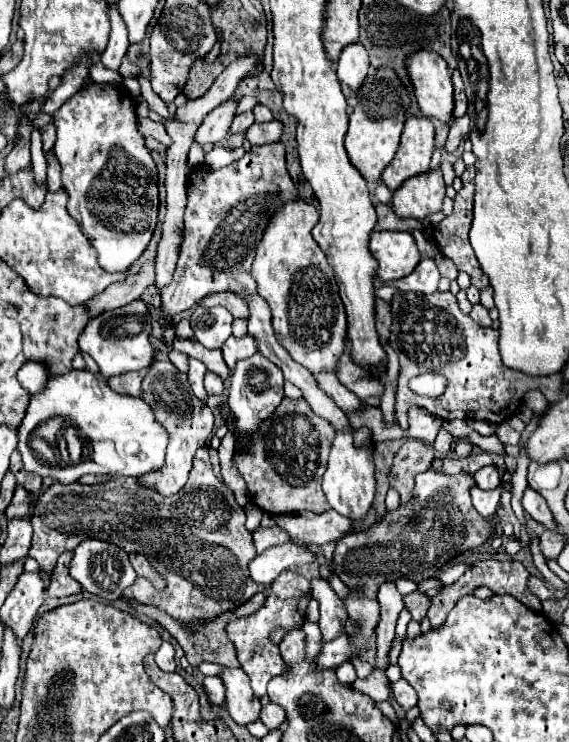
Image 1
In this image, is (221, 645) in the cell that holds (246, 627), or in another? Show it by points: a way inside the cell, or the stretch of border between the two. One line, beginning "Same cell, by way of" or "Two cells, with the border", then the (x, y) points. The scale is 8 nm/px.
Two cells, with the border (237, 618), (233, 621), (230, 621), (225, 630), (227, 631), (228, 637), (232, 640), (232, 643), (234, 644), (237, 660), (239, 661), (239, 667)

